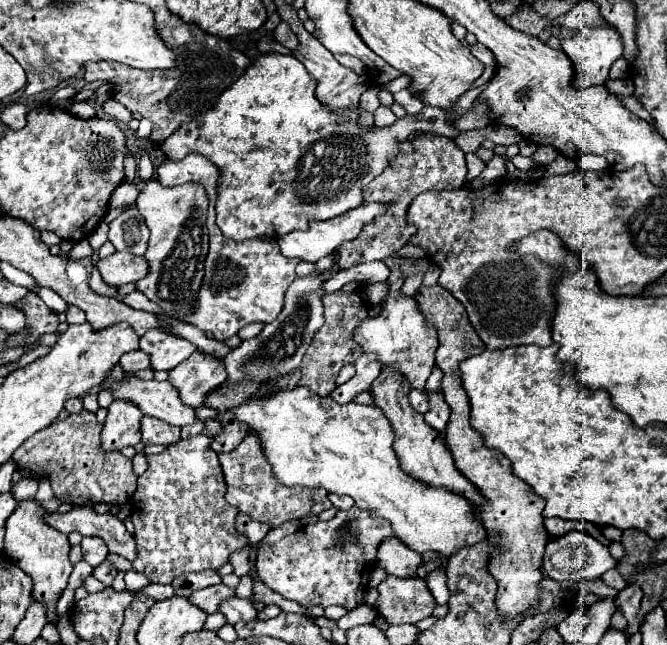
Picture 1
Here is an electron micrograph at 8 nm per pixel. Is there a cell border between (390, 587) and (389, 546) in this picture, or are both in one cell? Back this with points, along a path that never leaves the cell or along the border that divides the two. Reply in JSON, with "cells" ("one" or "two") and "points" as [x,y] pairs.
{"cells":"two","points":[[386,574],[392,574],[393,576],[398,576],[401,578],[416,576]]}

